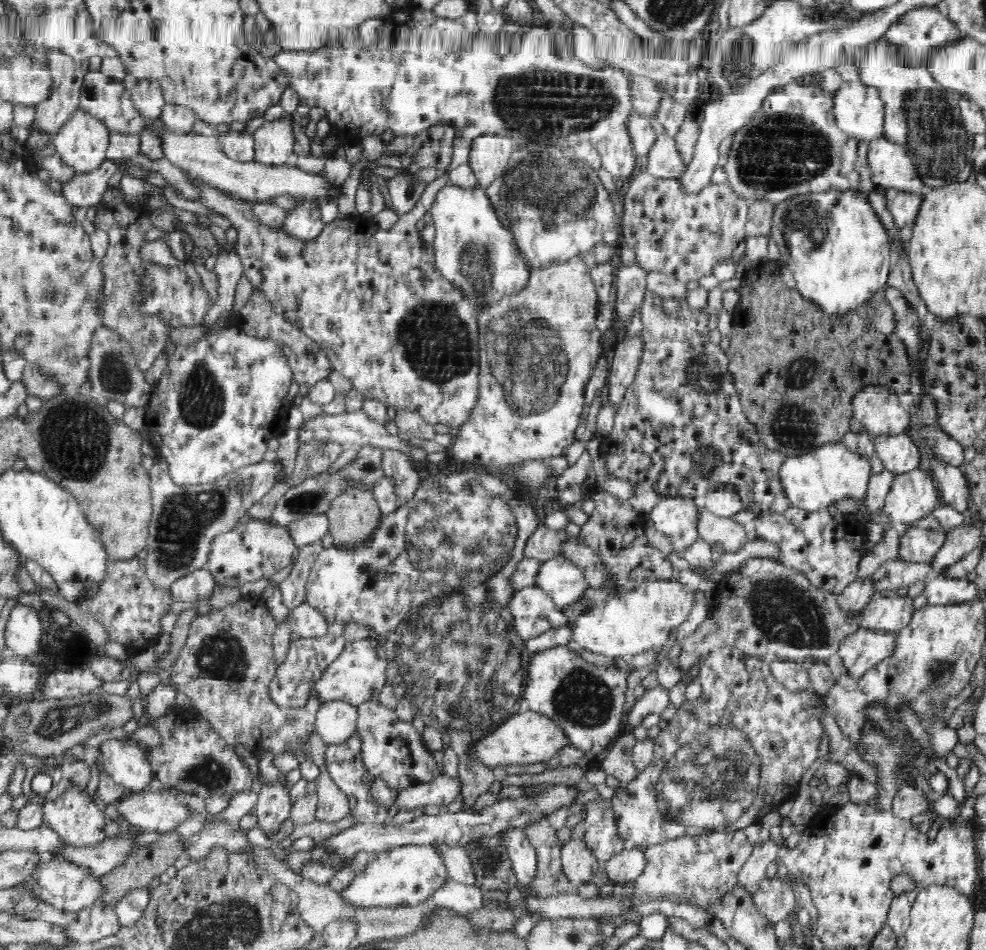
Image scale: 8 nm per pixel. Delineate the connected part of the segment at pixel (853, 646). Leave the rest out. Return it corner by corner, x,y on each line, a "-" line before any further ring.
859,628
840,642
837,655
846,665
847,674
860,680
869,668
896,652
897,632

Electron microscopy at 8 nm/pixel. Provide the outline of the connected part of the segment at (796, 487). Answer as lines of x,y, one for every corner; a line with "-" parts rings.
840,442
824,445
812,454
785,458
777,476
792,507
816,512
845,498
864,503
871,474
870,461
848,452

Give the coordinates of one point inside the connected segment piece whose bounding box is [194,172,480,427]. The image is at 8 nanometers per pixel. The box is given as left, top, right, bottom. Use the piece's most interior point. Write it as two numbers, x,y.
404,335

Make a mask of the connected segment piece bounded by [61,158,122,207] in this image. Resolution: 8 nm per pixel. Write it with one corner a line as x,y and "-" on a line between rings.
106,159
98,170
83,175
74,175
62,184
62,192
72,206
95,206
108,188
110,178
122,168
122,160

